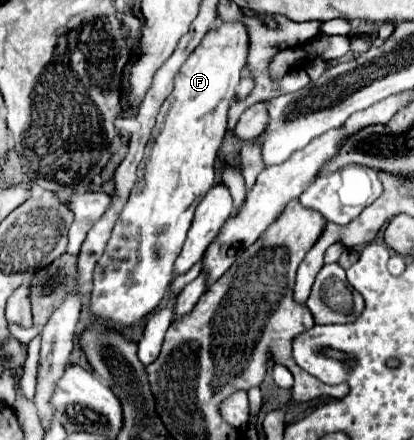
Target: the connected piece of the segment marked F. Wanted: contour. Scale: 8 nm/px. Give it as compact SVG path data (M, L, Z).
M241 21L219 23L213 31L209 31L203 37L203 41L187 57L187 61L183 63L181 71L175 77L173 91L165 99L157 115L155 129L145 147L143 161L139 163L137 183L131 191L129 203L125 205L113 229L113 235L107 243L107 249L95 267L91 311L111 321L111 325L133 325L141 317L151 313L163 299L173 279L173 263L181 253L185 235L193 221L193 213L199 201L213 185L215 157L227 133L227 111L235 97L235 87L239 85L241 71L247 65L247 51L249 51L249 35L245 23Z

